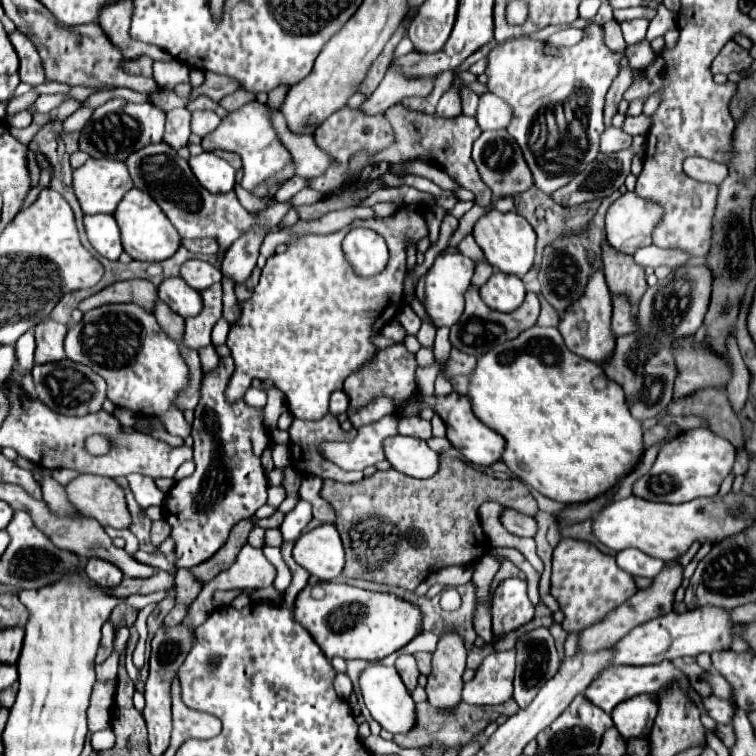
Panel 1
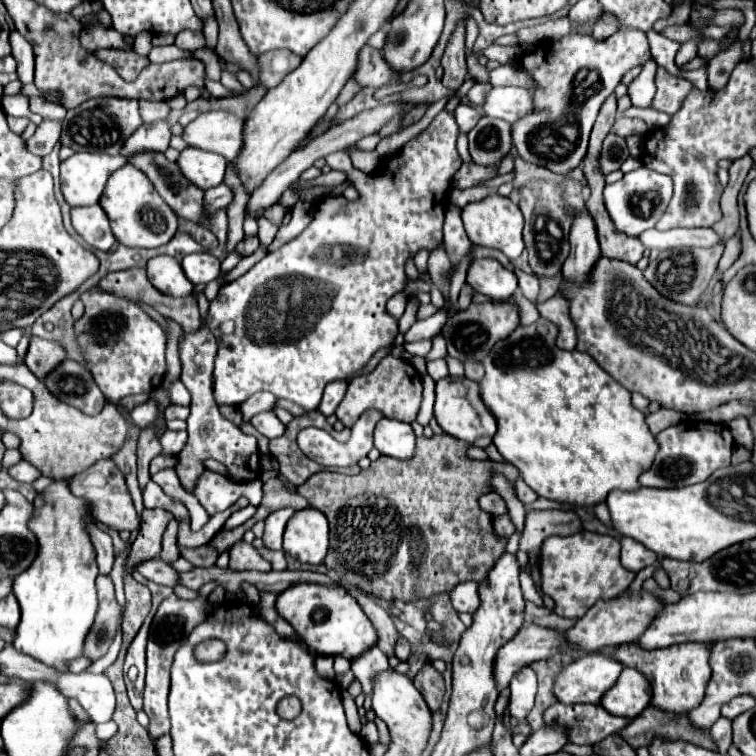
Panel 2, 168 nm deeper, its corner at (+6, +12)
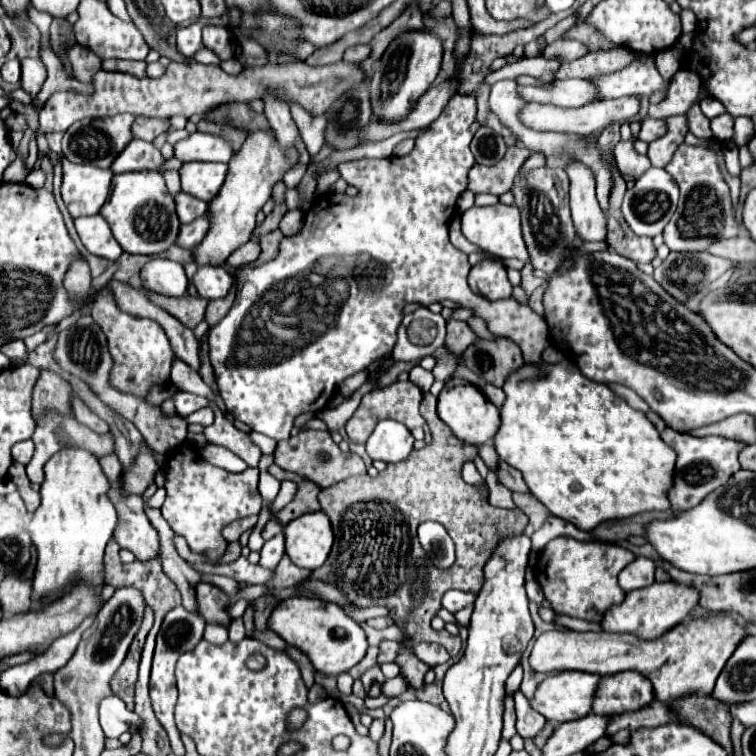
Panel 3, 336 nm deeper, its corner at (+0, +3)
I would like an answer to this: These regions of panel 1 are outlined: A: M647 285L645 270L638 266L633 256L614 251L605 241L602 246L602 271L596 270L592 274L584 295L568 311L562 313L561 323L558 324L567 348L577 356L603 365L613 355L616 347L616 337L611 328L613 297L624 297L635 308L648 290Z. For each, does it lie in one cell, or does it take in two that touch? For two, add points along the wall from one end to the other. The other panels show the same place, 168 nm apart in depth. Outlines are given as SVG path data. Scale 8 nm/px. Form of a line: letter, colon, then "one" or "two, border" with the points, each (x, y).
A: two, border (602, 270), (608, 292), (612, 297)

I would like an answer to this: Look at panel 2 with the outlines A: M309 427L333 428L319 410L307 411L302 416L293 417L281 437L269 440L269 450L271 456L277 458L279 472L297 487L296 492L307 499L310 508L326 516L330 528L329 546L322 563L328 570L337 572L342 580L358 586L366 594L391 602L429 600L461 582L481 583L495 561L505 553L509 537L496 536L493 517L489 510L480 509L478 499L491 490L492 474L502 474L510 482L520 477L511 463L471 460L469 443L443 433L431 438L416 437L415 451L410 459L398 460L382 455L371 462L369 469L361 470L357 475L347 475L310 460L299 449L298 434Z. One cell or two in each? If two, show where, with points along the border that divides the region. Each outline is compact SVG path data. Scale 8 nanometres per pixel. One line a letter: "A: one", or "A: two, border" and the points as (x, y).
A: two, border (328, 469), (314, 473), (297, 487)

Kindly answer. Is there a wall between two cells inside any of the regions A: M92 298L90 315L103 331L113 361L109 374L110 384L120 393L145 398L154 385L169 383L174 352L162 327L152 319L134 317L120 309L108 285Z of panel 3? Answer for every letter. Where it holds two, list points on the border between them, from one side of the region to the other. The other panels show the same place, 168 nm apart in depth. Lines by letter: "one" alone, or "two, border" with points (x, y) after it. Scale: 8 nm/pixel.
A: one

